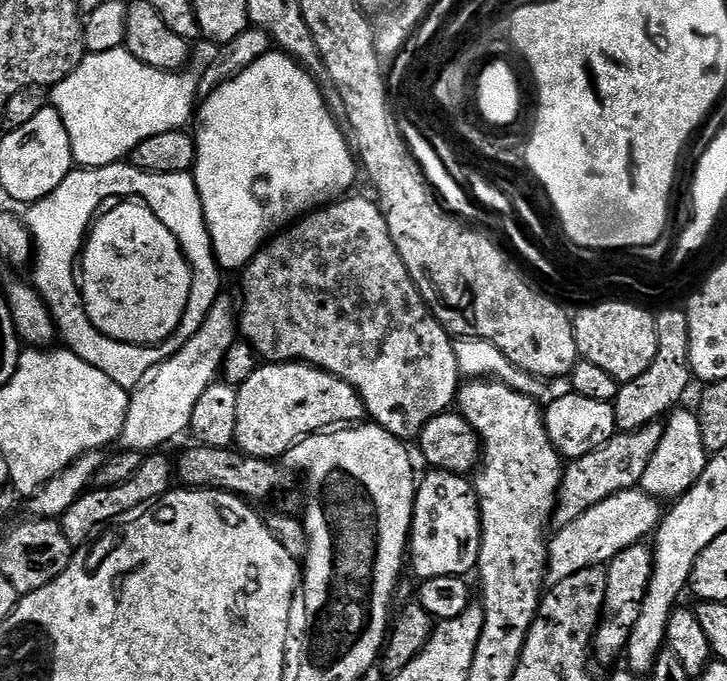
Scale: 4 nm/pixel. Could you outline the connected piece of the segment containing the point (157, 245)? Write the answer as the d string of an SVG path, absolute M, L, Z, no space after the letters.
M116 202L93 223L85 239L78 260L78 283L86 314L102 334L127 344L160 344L169 340L182 322L182 314L190 302L192 271L178 238L158 222L147 204Z

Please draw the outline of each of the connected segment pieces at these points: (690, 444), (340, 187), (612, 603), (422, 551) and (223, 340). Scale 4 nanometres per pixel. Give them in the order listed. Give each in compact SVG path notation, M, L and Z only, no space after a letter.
M673 411L667 417L658 450L654 450L654 458L650 458L650 466L646 466L646 474L642 474L638 485L639 491L661 502L675 502L687 494L698 482L710 459L710 453L704 449L702 426L695 411L680 411Z
M271 50L250 66L246 66L241 72L234 75L226 83L219 85L212 94L199 105L198 120L200 116L200 129L195 129L194 139L196 141L196 166L194 175L198 194L202 198L204 207L204 217L210 230L210 238L214 246L216 261L221 269L237 268L243 270L248 267L249 262L260 253L281 230L287 229L293 222L305 217L309 212L315 212L317 208L331 204L343 197L349 191L348 187L358 176L358 160L354 155L353 145L346 135L345 129L336 125L336 120L332 117L332 112L328 109L328 104L324 101L324 96L320 93L320 88L316 85L316 80L311 71L305 68L299 60L293 56L287 56L279 50Z
M641 542L622 550L613 560L608 561L606 567L606 598L604 609L600 612L600 627L594 637L594 656L604 664L612 664L616 655L623 653L628 647L628 639L632 633L634 622L638 622L638 614L642 614L642 602L646 598L648 583L652 578L651 547Z
M425 471L424 481L421 479L416 485L416 501L412 507L412 530L410 533L410 572L416 575L417 581L430 578L446 578L447 576L467 577L468 571L475 569L480 562L480 503L476 497L476 489L473 481L467 475L458 472Z
M222 294L210 306L206 322L198 329L198 334L190 338L170 358L166 358L158 367L152 368L128 397L126 426L118 441L119 447L134 452L151 453L160 450L163 444L176 440L190 429L190 414L194 414L194 405L202 398L206 386L217 383L221 375L226 350L234 346L238 339L238 308Z

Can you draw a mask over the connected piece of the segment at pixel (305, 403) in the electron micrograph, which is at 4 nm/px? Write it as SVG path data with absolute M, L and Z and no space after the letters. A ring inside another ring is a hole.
M261 363L238 390L235 447L263 460L283 457L297 442L337 426L355 426L365 419L362 398L342 378L313 364Z

